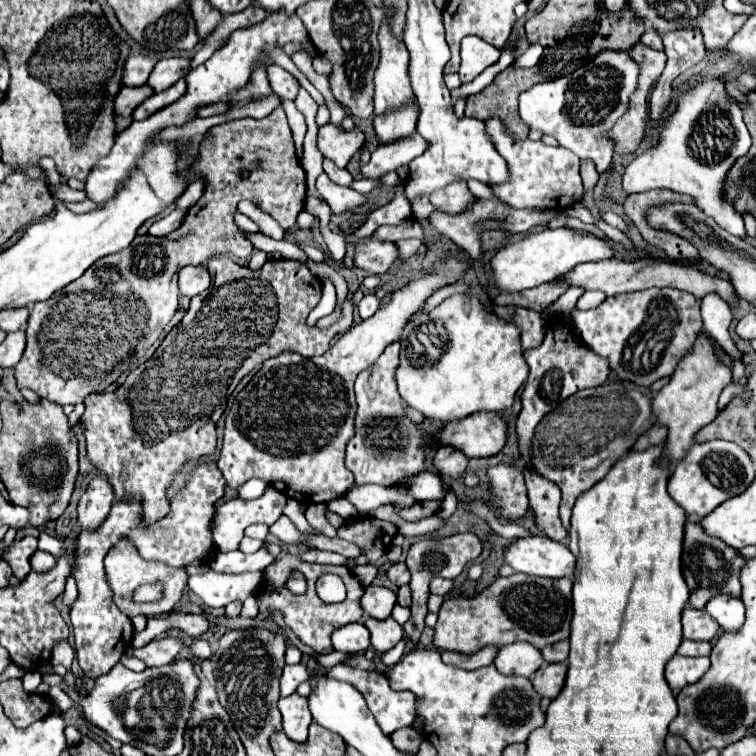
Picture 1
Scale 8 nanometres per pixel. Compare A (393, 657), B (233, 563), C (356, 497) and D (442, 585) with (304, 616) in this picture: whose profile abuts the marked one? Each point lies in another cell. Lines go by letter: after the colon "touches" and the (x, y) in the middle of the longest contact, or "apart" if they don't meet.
A: apart
B: touches (269, 564)
C: apart
D: apart

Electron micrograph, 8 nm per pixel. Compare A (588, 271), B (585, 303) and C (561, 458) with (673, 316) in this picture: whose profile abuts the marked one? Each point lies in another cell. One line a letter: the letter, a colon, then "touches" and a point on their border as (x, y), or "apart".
A: touches (657, 287)
B: touches (591, 308)
C: touches (633, 385)

